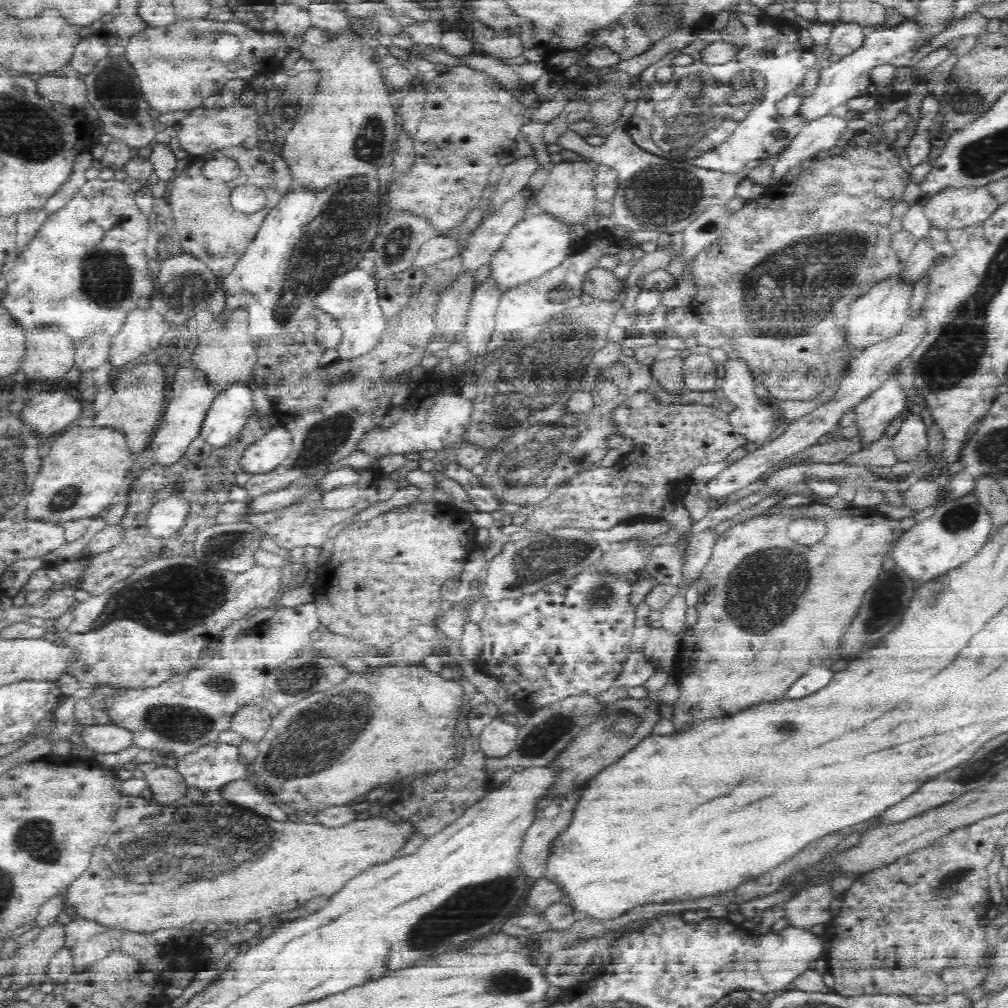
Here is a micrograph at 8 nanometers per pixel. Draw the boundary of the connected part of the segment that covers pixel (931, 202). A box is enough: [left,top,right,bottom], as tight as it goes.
[924,186,1002,228]

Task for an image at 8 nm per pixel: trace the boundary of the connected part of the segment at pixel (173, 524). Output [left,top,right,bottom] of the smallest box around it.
[147,498,188,536]

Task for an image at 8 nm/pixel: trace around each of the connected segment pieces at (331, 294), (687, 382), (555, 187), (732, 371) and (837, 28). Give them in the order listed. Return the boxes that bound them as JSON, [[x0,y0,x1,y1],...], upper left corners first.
[[313,270,387,360],[682,354,716,391],[527,154,598,224],[721,360,785,447],[826,21,866,57]]

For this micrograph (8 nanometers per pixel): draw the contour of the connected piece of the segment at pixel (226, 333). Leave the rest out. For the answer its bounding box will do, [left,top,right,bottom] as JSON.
[192,307,329,392]

